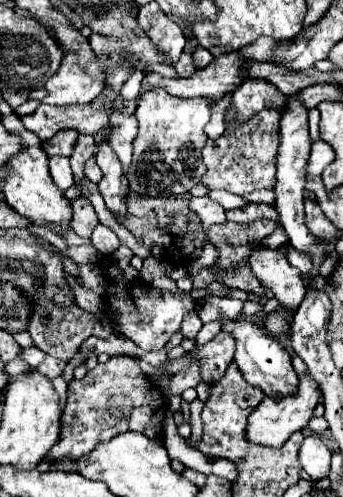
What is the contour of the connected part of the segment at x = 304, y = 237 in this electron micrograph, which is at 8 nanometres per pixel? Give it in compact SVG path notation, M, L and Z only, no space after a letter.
M291 99L289 107L281 115L281 147L277 155L277 185L275 185L275 209L279 211L281 225L289 235L289 243L305 251L313 257L313 265L319 267L325 259L325 243L313 237L305 227L305 213L303 213L303 199L305 199L305 175L307 175L307 159L309 159L309 131L307 131L307 109L301 105L299 99Z

